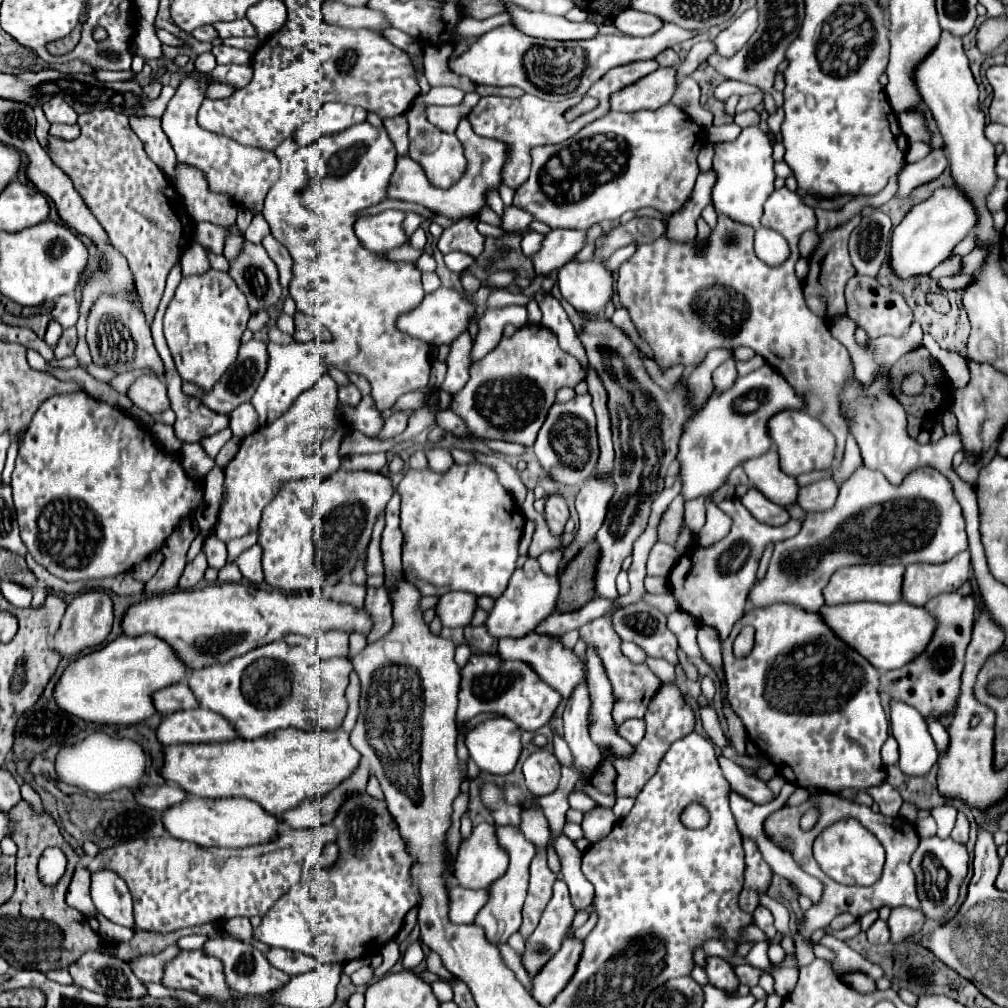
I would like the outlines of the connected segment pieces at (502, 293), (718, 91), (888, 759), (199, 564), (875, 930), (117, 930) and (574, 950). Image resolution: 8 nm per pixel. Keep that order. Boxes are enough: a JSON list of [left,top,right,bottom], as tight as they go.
[[487,290,531,308],[714,80,761,101],[881,736,899,766],[179,552,207,590],[867,920,889,944],[97,914,133,942],[531,938,581,1006]]

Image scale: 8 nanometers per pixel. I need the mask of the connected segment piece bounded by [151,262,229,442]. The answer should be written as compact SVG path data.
M178 262L167 276L164 294L151 324L151 333L155 347L165 366L165 382L167 382L167 390L169 390L169 400L171 400L171 408L173 408L173 412L175 412L175 416L177 416L177 420L175 420L175 424L173 424L173 428L175 428L175 436L177 436L181 442L199 442L201 438L211 436L211 434L215 434L215 432L223 430L223 428L229 424L229 416L219 416L217 412L211 412L207 406L203 406L203 404L201 404L201 400L199 400L197 396L187 396L187 394L183 394L183 392L181 392L181 384L183 384L183 382L179 380L179 374L177 374L174 360L163 334L163 317L181 279L181 265Z

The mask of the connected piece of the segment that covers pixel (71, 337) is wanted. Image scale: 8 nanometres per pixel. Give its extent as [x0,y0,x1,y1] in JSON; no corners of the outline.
[55,328,77,360]

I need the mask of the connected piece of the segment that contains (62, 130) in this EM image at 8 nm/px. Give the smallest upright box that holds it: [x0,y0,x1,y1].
[49,124,79,140]

